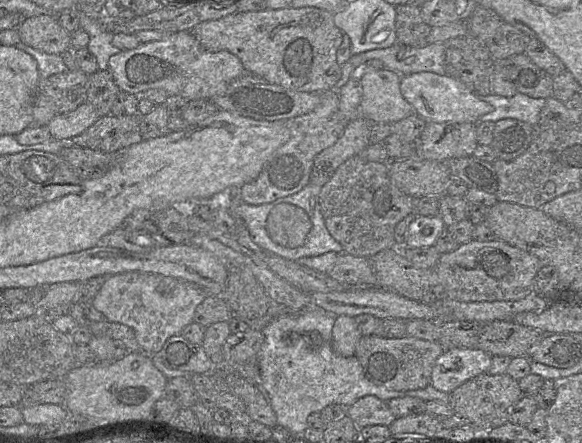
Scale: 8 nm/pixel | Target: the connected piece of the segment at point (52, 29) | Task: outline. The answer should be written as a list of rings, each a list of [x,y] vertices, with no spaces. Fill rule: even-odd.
[[[56,16],[22,18],[16,29],[21,42],[38,51],[61,55],[72,48],[71,33],[59,24]]]

